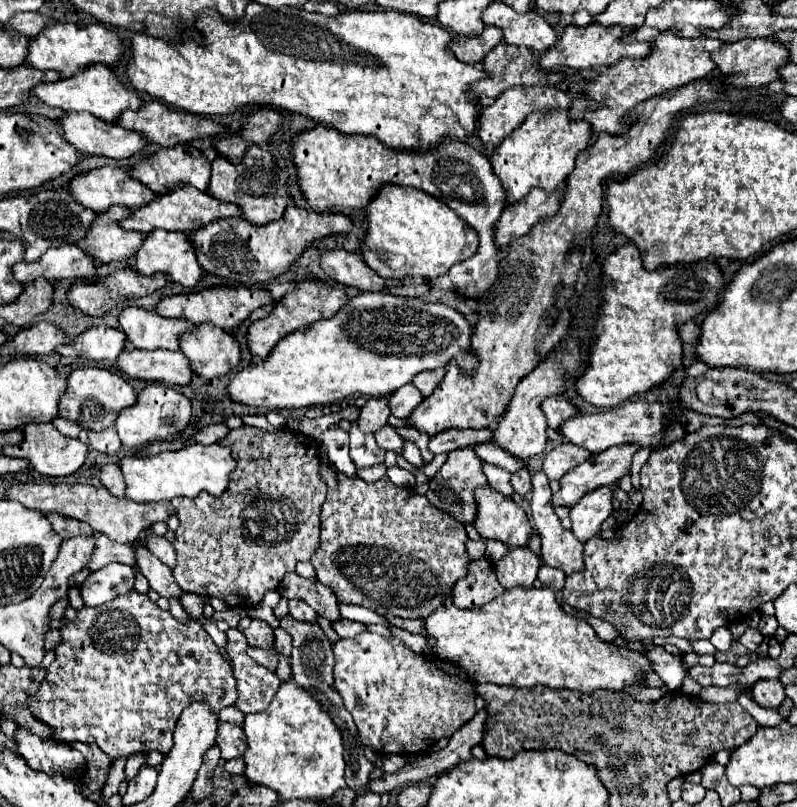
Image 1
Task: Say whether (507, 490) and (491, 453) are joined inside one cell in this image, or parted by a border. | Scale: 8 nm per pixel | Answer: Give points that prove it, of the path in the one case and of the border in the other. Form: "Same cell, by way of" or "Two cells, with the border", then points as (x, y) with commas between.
Two cells, with the border (485, 463), (490, 463), (494, 466), (499, 466), (504, 470), (508, 470), (508, 472), (511, 472), (512, 474)

